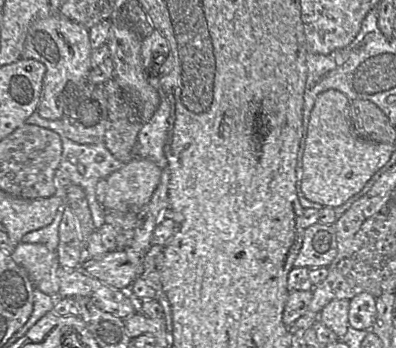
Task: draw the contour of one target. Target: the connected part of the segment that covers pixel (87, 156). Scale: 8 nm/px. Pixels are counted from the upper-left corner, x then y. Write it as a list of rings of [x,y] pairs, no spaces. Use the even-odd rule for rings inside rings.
[[[35,111],[25,124],[38,126],[57,133],[61,139],[62,153],[58,170],[62,170],[70,177],[70,181],[81,187],[85,193],[93,224],[96,228],[105,222],[105,210],[96,200],[95,188],[99,180],[105,180],[111,173],[121,168],[124,164],[118,161],[106,148],[103,142],[99,144],[77,144],[69,140],[62,129],[62,120],[47,120]]]

